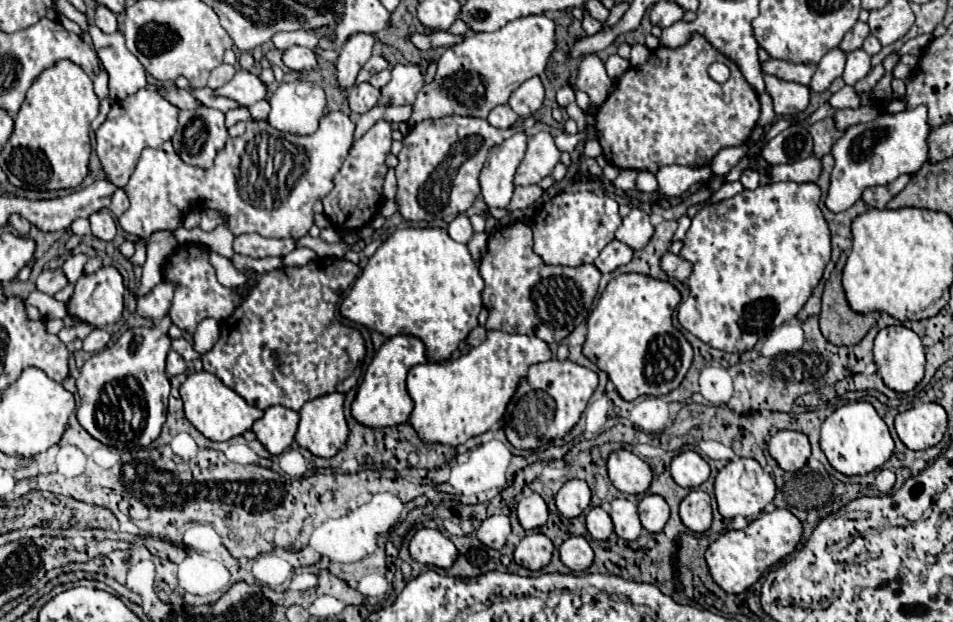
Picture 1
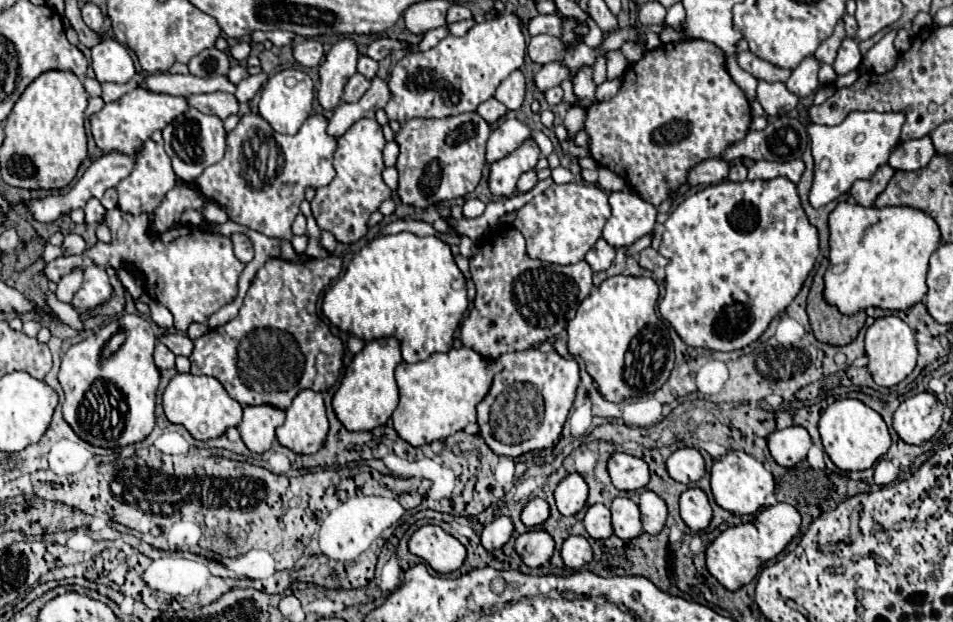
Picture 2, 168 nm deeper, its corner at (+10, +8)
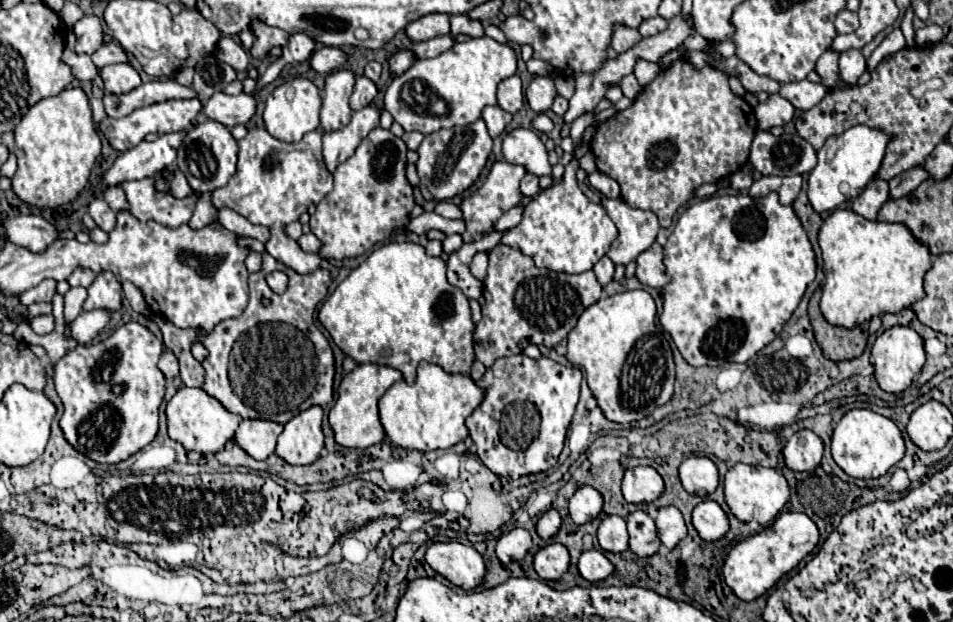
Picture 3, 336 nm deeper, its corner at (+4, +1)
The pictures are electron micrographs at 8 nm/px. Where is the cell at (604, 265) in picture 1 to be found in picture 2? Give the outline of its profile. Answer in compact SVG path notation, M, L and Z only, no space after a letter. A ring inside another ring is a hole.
M600 238L586 254L586 262L590 264L590 268L594 272L598 270L608 270L608 266L614 262L614 256L616 256L616 248L610 246L604 238Z

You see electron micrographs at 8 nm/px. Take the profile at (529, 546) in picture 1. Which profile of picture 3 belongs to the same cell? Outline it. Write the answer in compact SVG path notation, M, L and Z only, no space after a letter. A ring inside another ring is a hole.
M550 543L534 557L536 573L546 581L560 581L570 567L570 553L560 543Z

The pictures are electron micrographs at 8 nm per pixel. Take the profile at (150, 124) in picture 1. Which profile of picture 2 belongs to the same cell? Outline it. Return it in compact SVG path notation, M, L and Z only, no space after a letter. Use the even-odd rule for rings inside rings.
M136 88L116 102L106 104L100 112L90 116L92 136L96 140L96 146L102 152L120 152L120 154L132 154L146 138L150 138L152 132L162 130L166 124L170 124L178 114L188 110L188 102L182 96L170 96L170 94L154 94L150 90Z

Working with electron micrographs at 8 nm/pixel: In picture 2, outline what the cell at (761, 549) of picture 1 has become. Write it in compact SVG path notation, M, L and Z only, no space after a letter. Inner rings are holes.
M784 502L768 506L752 522L730 526L718 534L718 538L706 548L708 572L728 590L738 590L758 574L758 568L766 560L776 558L798 534L798 530L800 530L800 514L796 512L794 506Z

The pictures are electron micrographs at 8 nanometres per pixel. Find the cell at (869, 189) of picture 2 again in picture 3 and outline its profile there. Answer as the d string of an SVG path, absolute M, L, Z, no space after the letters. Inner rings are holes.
M872 179L864 193L860 193L860 197L856 197L854 205L852 205L852 211L862 215L864 219L870 219L874 221L880 207L888 201L888 183L882 181L882 179Z

